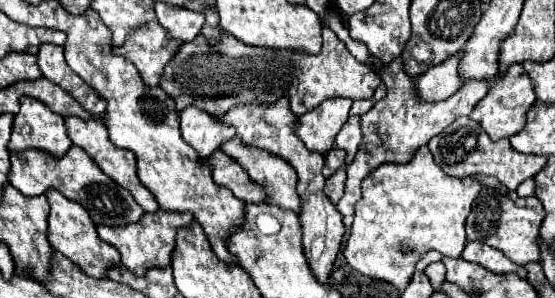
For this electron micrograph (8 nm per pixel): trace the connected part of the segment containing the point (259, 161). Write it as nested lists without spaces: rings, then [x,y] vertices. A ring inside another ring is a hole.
[[[228,139],[220,151],[236,159],[254,179],[260,183],[272,205],[278,205],[282,209],[292,209],[300,213],[300,197],[296,193],[296,171],[276,155],[270,155],[268,151],[258,151],[258,147],[246,147],[242,141]]]

